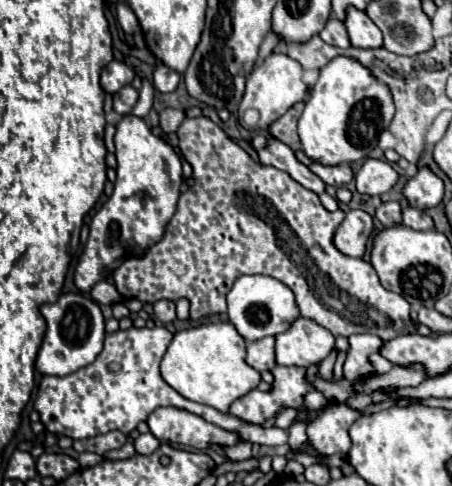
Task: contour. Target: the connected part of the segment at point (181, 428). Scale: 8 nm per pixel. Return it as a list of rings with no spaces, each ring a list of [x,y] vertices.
[[[158,408],[152,412],[146,424],[160,442],[192,446],[196,450],[208,450],[212,444],[234,446],[240,442],[238,432],[224,430],[196,414],[178,408]]]

